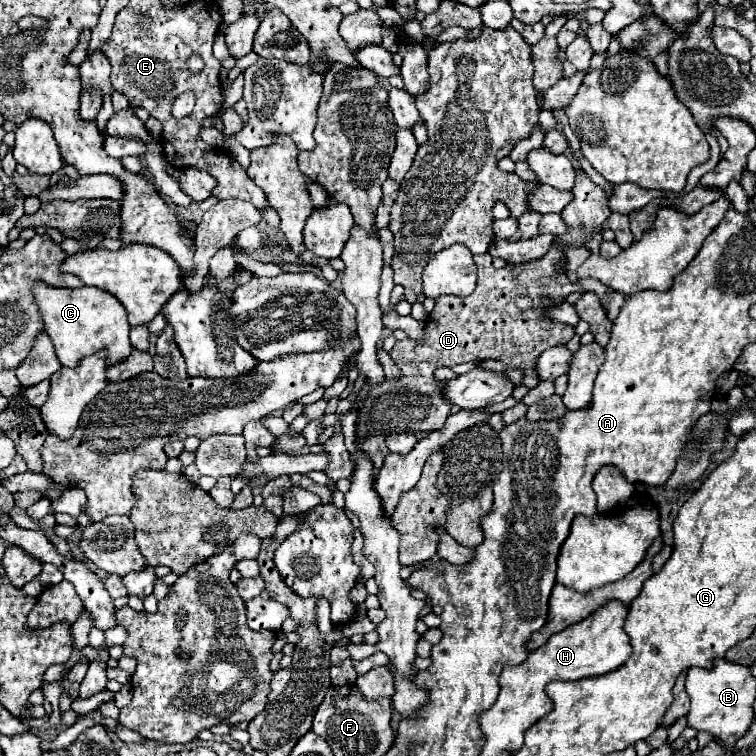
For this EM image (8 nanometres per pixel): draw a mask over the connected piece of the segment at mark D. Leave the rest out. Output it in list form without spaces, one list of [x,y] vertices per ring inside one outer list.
[[[551,246],[551,250],[541,260],[531,260],[519,266],[505,266],[501,270],[493,268],[489,254],[474,255],[473,260],[479,272],[475,292],[465,298],[439,296],[435,300],[433,312],[425,320],[423,338],[405,338],[395,342],[391,356],[401,370],[401,378],[383,380],[383,384],[375,384],[375,388],[365,384],[355,394],[351,406],[359,408],[359,420],[355,424],[359,448],[369,436],[375,434],[389,436],[393,432],[433,432],[443,428],[451,412],[451,404],[443,398],[443,388],[439,386],[439,380],[435,380],[433,370],[437,368],[451,368],[463,362],[483,362],[493,358],[505,366],[525,368],[523,384],[527,388],[535,388],[539,378],[531,366],[537,362],[541,352],[565,345],[575,335],[575,328],[551,322],[543,316],[546,304],[565,302],[566,296],[581,288],[595,290],[607,310],[607,318],[615,320],[625,302],[625,296],[613,292],[599,280],[587,278],[571,284],[567,274],[557,270],[559,260],[565,260],[565,254],[557,246]]]

